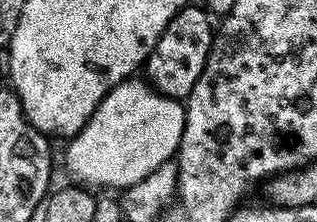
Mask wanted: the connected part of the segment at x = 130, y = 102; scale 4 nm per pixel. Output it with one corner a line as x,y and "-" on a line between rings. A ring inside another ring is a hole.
129,78
117,84
100,101
99,107
89,117
84,128
68,140
65,165
72,176
70,178
87,187
101,185
119,187
118,189
129,188
176,156
185,130
185,121
185,105
178,98
164,96
142,78

